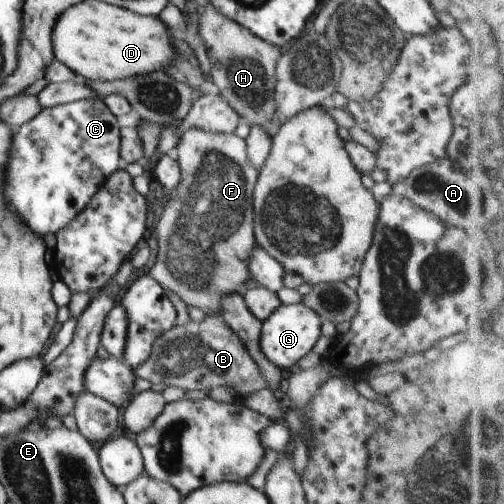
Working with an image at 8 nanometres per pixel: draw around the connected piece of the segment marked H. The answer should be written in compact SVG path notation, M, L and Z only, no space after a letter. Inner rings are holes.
M209 2L200 10L199 33L207 46L211 60L209 78L219 88L219 94L239 114L244 123L264 126L276 112L276 67L284 48L252 34L233 20L222 16Z

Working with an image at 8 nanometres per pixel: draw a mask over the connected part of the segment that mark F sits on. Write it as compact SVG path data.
M187 130L173 151L181 179L171 190L170 200L156 224L158 255L149 274L165 291L174 292L188 306L196 306L206 314L220 317L221 301L226 295L242 294L240 289L251 279L249 258L258 246L254 236L255 212L253 190L259 172L250 164L247 142L234 133L209 133Z

